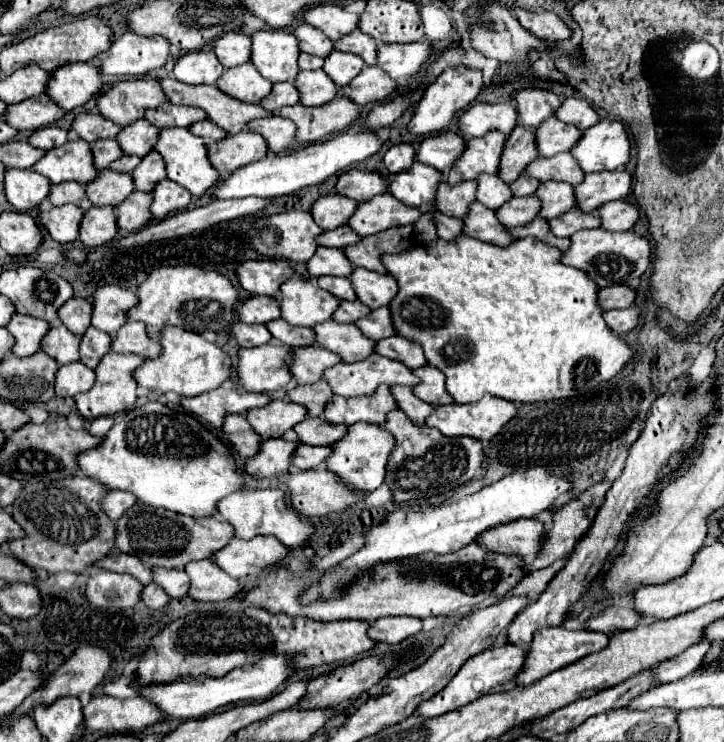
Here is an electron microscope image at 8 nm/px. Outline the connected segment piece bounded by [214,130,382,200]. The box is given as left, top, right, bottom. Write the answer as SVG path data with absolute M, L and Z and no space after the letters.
M348 130L348 132L332 136L324 142L308 144L306 148L296 150L292 154L284 154L284 156L270 156L268 154L258 162L252 162L252 164L246 164L242 168L234 170L230 174L230 178L220 180L214 188L214 200L248 198L248 196L274 198L274 196L280 196L280 194L292 194L300 188L320 184L334 174L346 172L350 166L356 166L358 162L376 154L380 150L380 146L382 146L382 142L378 140L378 134Z

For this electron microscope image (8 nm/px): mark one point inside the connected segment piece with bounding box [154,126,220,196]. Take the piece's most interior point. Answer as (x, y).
(185, 157)

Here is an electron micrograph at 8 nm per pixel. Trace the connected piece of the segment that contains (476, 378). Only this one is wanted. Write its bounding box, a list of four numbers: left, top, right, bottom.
[380,236,634,404]

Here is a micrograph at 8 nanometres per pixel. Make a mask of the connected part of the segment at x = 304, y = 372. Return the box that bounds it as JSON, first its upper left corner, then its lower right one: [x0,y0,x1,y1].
[288,346,340,384]

